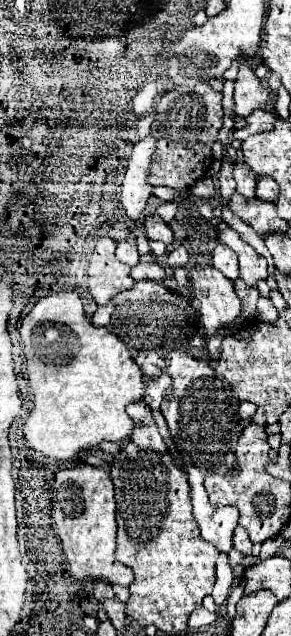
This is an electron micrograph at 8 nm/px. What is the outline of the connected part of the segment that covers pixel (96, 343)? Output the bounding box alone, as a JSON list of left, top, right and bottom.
[23,293,143,459]

